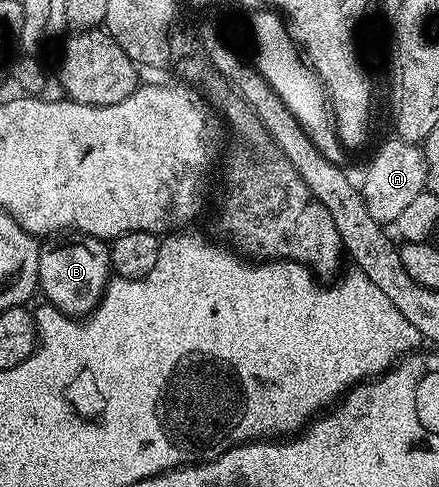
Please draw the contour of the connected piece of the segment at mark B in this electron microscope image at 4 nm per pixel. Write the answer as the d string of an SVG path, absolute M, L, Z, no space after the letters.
M68 231L49 236L39 246L38 256L38 286L41 294L46 294L45 302L71 317L89 315L102 299L106 284L112 275L110 243L105 239L97 239L95 235Z

